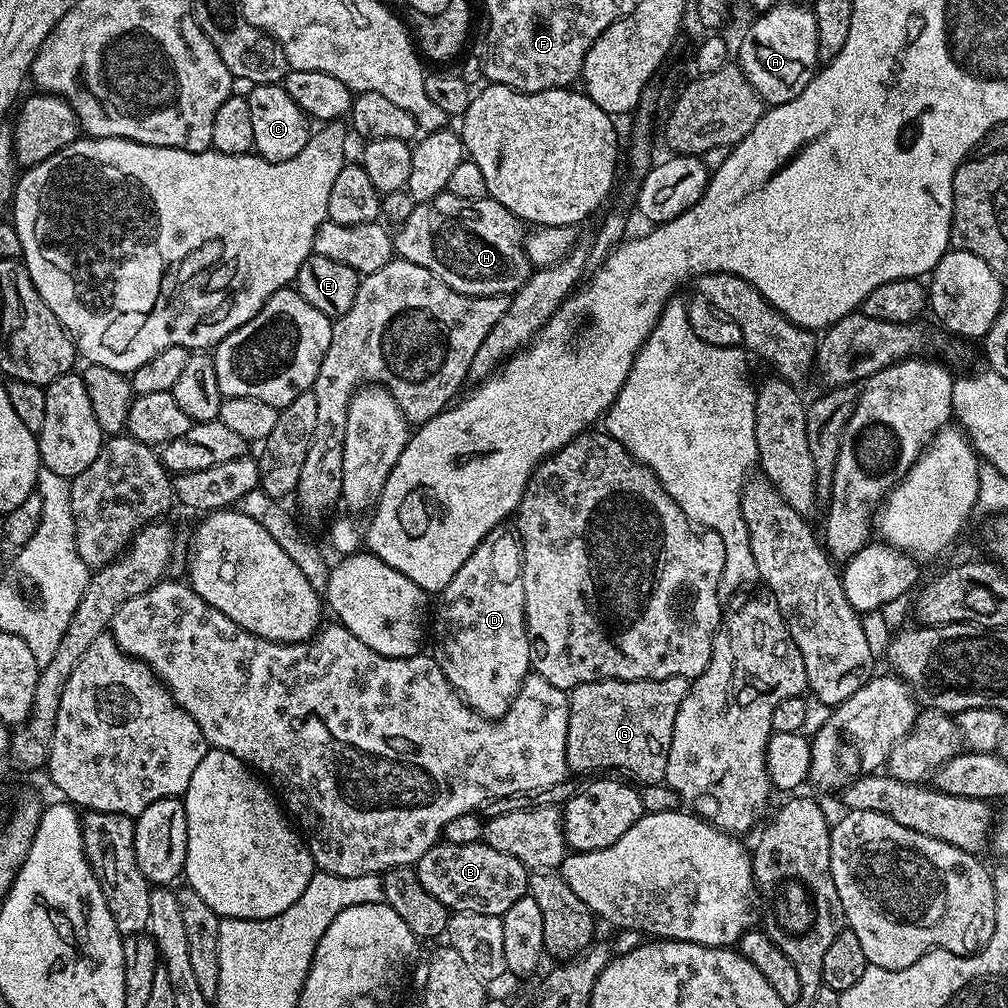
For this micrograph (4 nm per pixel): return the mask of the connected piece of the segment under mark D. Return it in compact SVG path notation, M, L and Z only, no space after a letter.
M501 526L494 529L462 562L458 574L435 597L434 611L430 616L430 655L436 665L446 674L446 682L465 704L480 716L495 722L506 714L512 700L518 694L522 682L530 675L532 659L528 627L524 621L524 591L522 590L522 566L524 550L520 547L517 529Z

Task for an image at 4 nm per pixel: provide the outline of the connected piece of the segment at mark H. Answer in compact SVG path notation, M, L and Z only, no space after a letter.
M445 190L424 204L417 204L405 220L399 221L394 232L394 252L399 259L409 260L434 274L446 286L467 296L508 296L523 286L532 275L533 265L524 253L525 225L510 214L497 200L467 200Z

